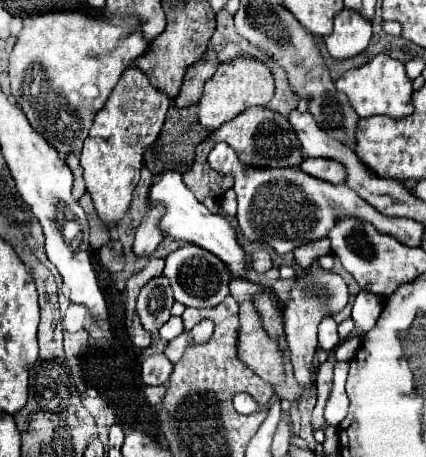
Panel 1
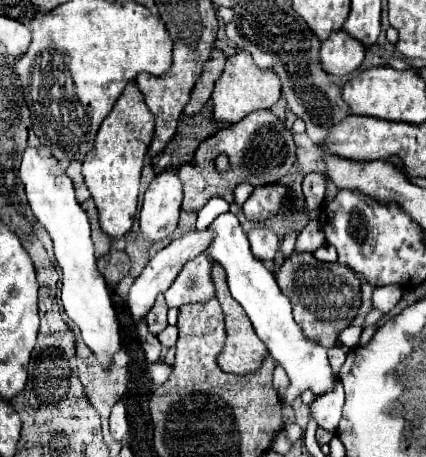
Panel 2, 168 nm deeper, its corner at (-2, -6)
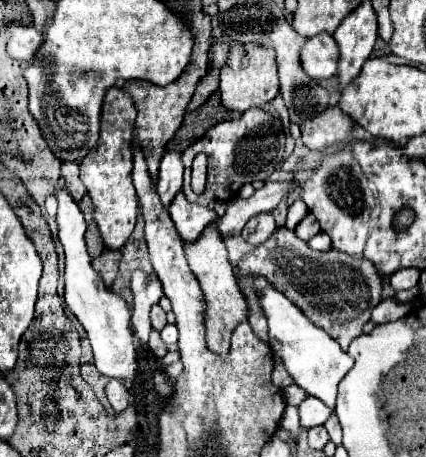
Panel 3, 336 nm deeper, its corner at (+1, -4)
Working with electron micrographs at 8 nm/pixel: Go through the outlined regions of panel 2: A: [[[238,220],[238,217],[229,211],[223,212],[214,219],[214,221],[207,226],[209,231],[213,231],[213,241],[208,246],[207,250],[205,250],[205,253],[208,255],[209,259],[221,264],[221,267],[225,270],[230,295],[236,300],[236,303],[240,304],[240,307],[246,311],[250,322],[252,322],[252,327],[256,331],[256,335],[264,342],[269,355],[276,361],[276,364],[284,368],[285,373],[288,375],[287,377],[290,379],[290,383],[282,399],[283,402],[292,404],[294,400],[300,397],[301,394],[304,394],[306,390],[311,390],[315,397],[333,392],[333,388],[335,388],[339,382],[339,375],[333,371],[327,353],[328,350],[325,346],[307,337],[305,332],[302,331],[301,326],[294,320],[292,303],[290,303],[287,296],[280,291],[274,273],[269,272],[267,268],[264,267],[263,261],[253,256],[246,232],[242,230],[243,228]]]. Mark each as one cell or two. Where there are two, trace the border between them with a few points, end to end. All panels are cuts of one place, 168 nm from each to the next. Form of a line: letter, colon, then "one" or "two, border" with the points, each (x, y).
A: one

